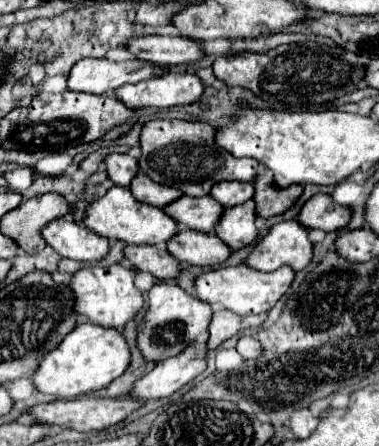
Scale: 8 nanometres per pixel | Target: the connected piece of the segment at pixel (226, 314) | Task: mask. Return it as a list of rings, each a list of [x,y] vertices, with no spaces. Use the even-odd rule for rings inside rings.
[[[215,310],[209,326],[209,348],[221,346],[225,340],[243,330],[243,318],[229,310]]]

